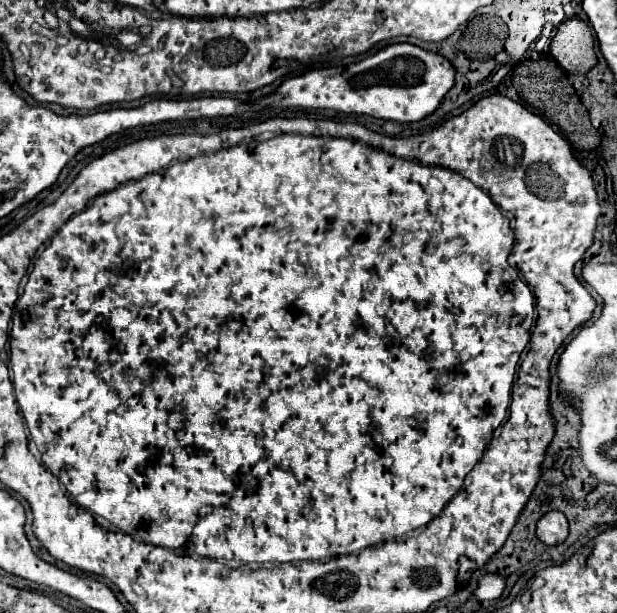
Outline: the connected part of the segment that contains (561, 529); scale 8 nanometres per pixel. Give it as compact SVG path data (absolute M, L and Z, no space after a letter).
M550 511L546 513L536 527L536 535L542 543L546 545L556 545L562 543L568 535L568 521L564 517L564 513L560 511Z

